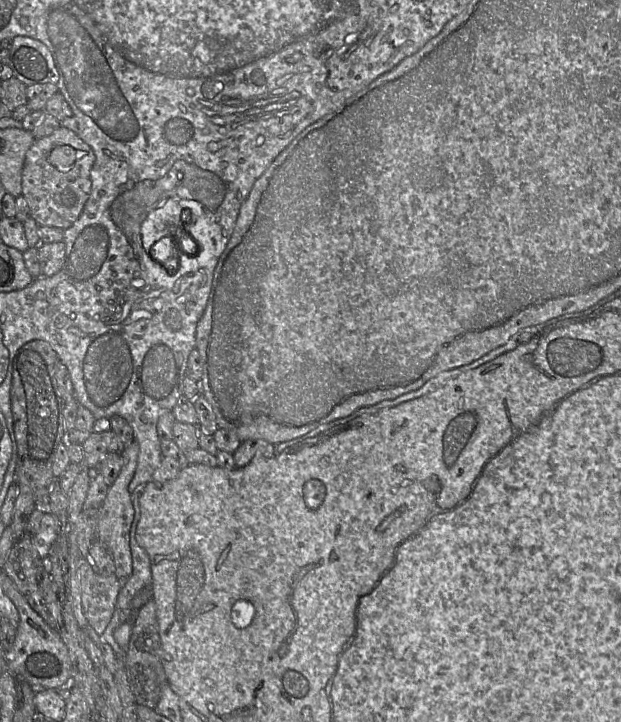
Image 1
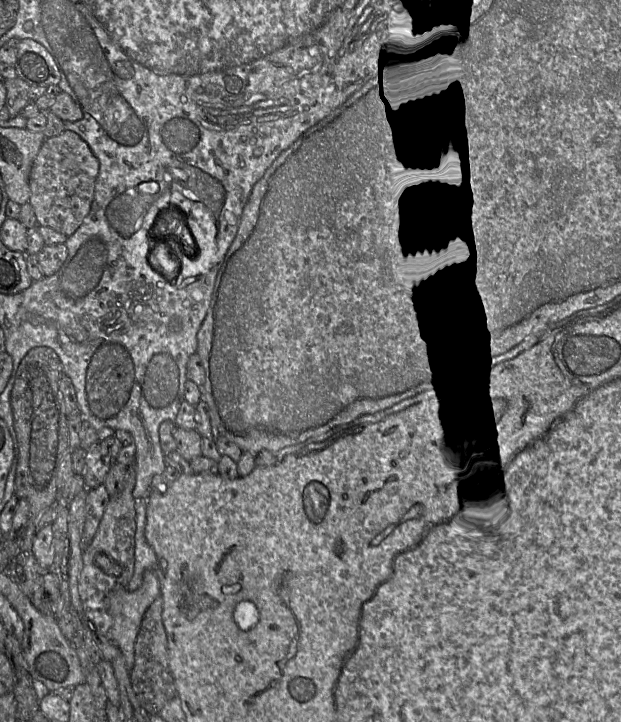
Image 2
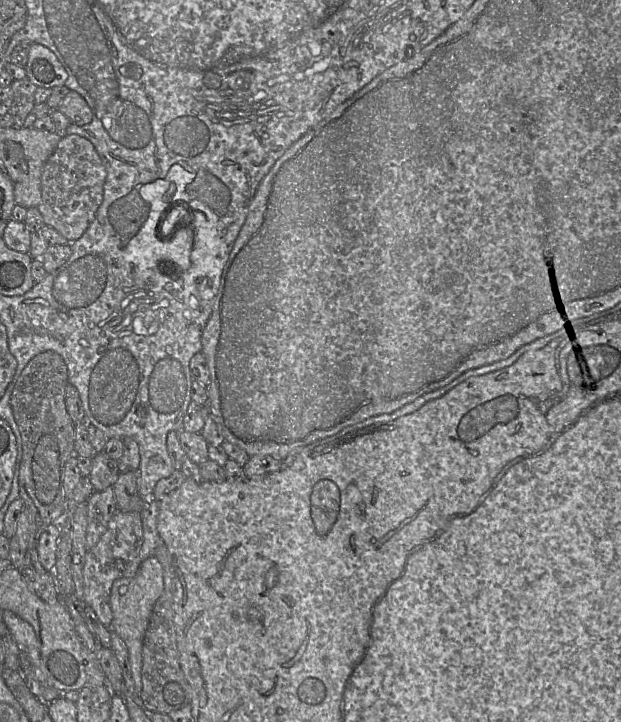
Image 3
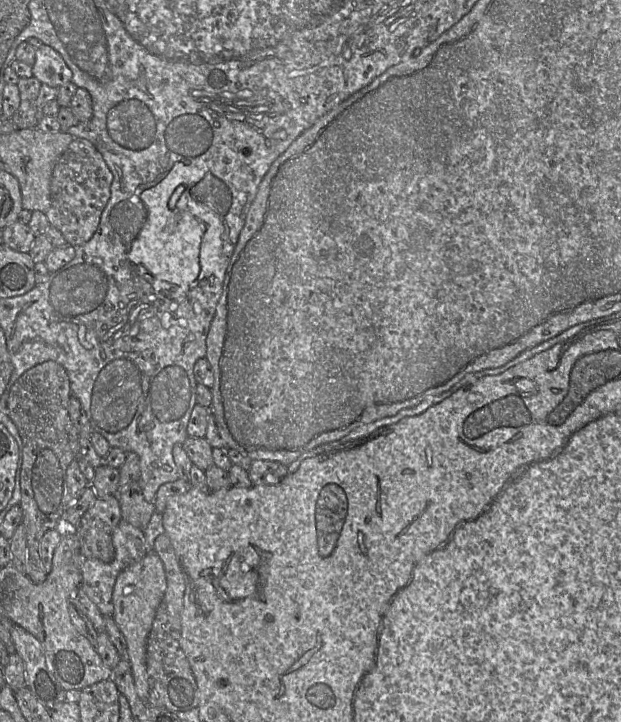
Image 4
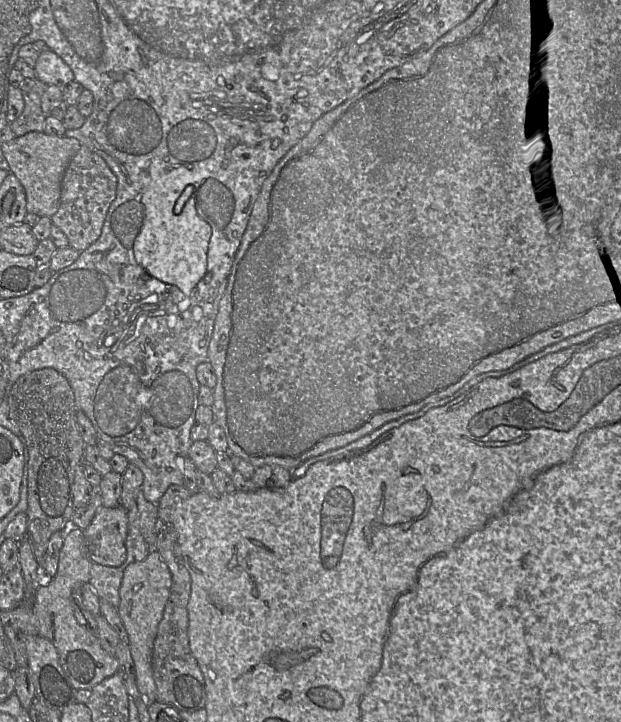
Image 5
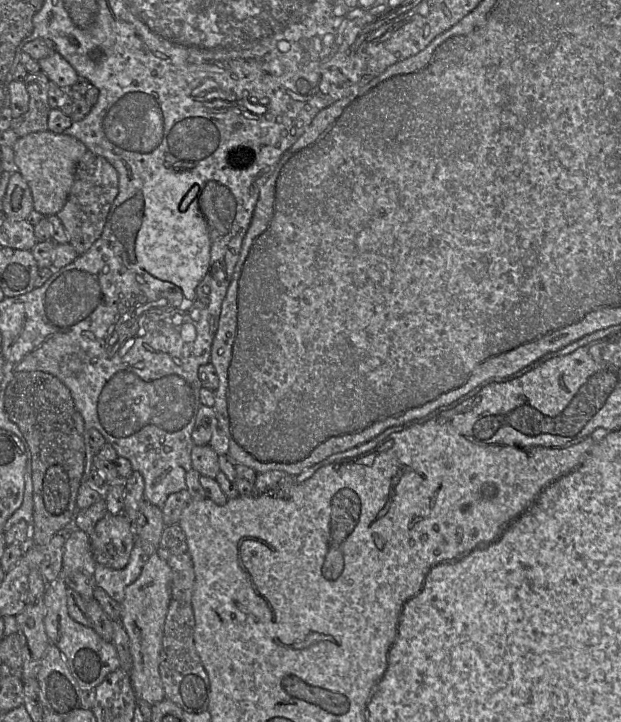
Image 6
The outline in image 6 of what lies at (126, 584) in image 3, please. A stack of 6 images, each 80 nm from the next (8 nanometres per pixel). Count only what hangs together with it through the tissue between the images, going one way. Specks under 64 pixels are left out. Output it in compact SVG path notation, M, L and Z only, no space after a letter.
M158 553L149 556L140 576L125 589L125 597L121 602L120 622L129 636L132 669L130 680L137 699L146 701L150 706L165 700L165 691L160 677L159 664L162 650L164 625L171 600L172 570Z

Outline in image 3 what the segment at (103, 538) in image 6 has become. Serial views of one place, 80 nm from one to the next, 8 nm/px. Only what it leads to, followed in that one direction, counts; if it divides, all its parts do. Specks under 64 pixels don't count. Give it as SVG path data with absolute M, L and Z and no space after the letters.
M112 487L94 491L86 501L87 529L86 551L94 547L107 531L108 523L119 510Z

